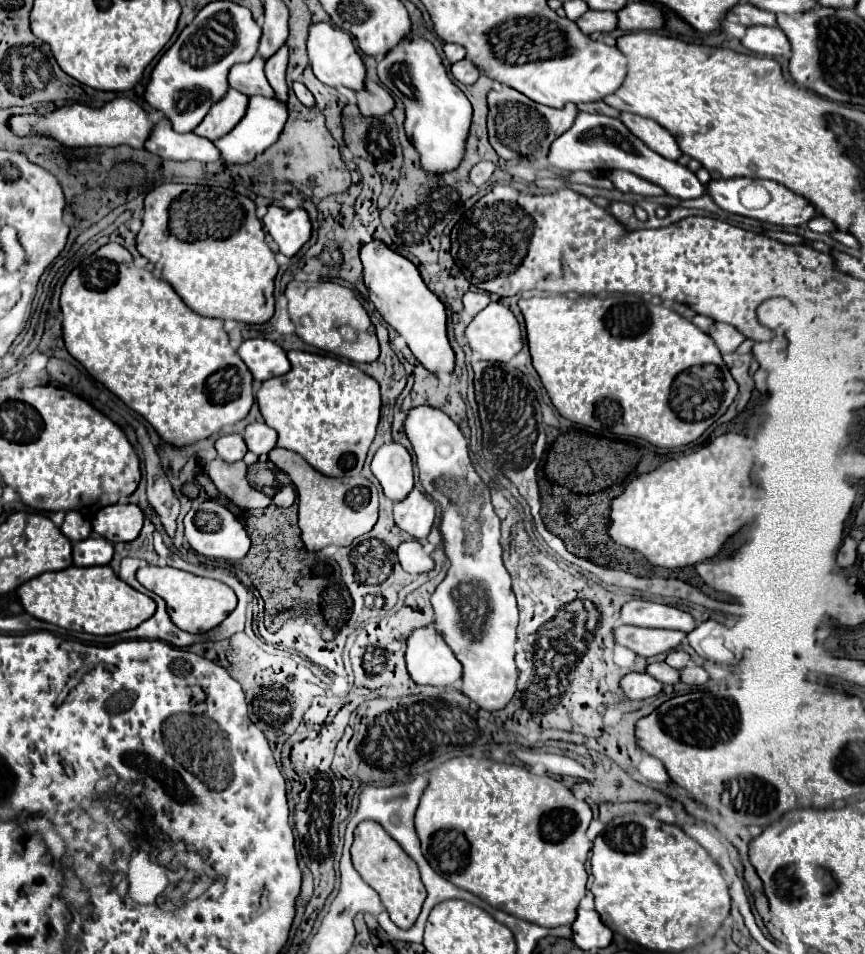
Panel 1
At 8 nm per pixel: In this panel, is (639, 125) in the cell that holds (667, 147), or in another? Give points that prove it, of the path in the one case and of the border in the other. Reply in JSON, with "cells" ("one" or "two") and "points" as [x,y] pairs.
{"cells":"one","points":[[660,147]]}

